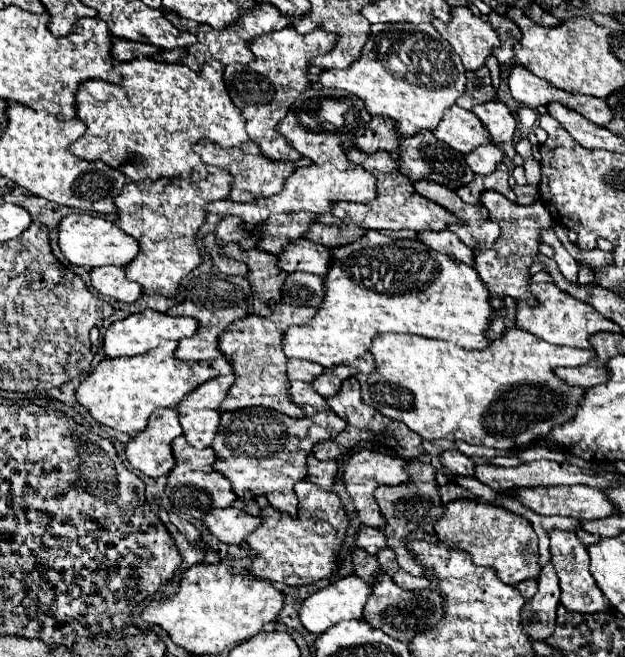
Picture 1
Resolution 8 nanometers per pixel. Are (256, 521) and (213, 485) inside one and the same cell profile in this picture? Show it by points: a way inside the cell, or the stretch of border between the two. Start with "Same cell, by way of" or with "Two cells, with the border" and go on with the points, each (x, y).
Two cells, with the border (203, 521), (205, 519), (205, 516), (207, 516), (207, 514), (209, 514), (211, 510), (214, 510), (215, 508), (228, 508), (229, 506), (237, 504)

